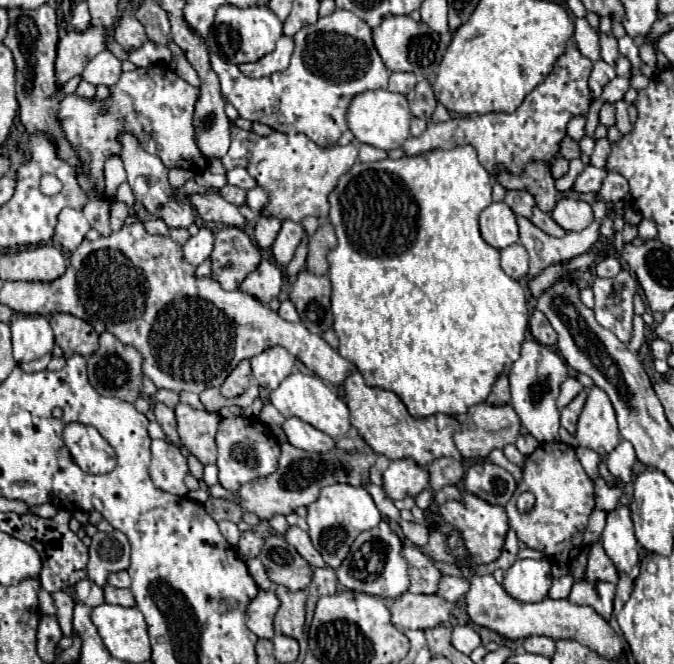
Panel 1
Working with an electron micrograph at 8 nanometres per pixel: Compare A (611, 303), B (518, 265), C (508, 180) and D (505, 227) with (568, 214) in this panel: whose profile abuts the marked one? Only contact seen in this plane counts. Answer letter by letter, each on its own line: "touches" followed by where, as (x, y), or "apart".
A: apart
B: apart
C: touches (554, 206)
D: apart

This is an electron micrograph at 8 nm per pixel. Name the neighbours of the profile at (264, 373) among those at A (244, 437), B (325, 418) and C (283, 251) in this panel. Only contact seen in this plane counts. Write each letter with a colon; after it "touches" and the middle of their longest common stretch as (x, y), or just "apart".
A: apart
B: touches (280, 382)
C: apart

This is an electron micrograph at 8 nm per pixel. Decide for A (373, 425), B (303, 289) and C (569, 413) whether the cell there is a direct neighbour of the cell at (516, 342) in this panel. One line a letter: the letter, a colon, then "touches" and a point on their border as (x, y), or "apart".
A: touches (399, 398)
B: touches (330, 300)
C: apart

